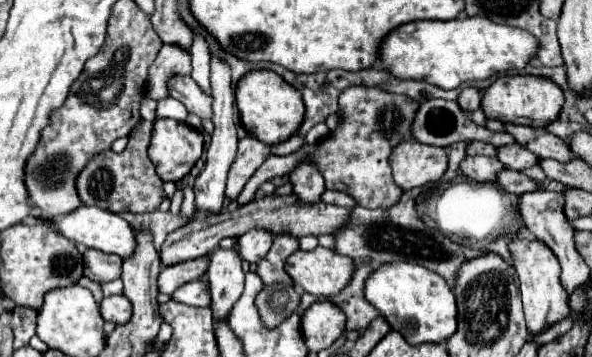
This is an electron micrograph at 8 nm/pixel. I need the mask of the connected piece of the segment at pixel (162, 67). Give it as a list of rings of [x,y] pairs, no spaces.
[[[162,45],[156,61],[150,67],[148,73],[148,85],[146,85],[146,95],[150,99],[162,99],[168,97],[166,91],[166,79],[170,75],[190,75],[190,51],[182,49],[180,45]]]

